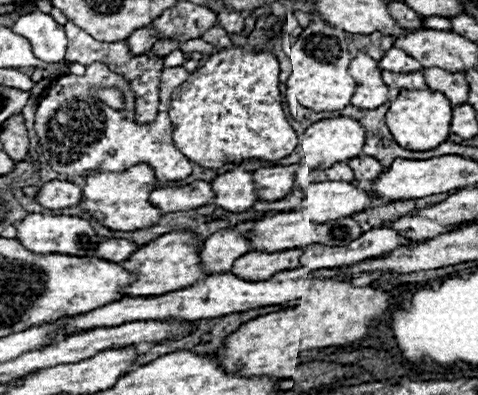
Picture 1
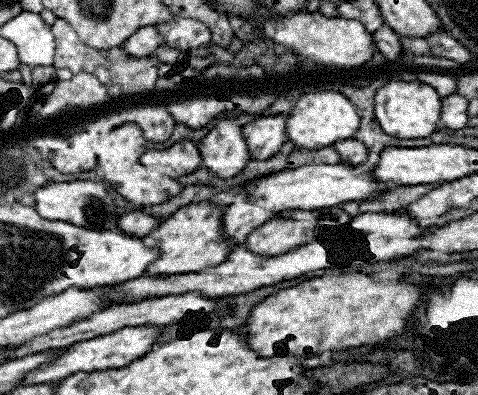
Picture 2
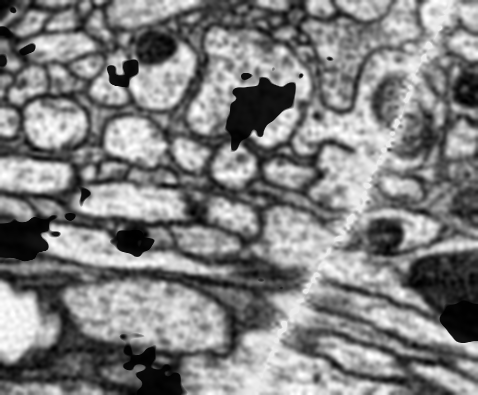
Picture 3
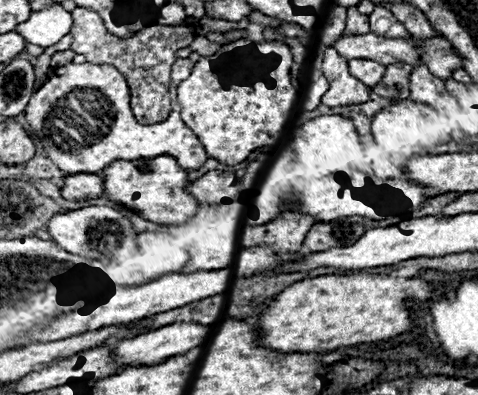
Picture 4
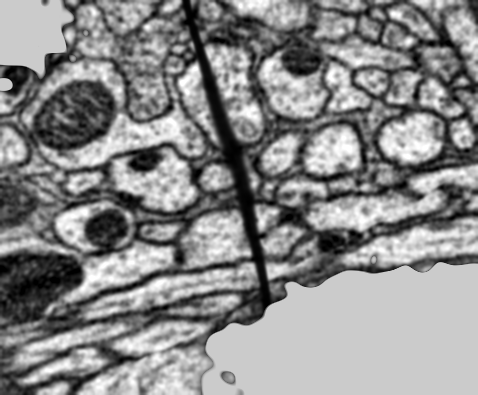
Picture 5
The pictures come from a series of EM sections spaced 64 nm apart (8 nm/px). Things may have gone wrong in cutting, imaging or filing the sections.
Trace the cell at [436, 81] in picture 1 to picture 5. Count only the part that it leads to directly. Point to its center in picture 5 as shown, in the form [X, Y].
[433, 96]

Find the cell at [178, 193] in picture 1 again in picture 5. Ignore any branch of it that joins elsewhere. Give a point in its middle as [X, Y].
[218, 176]

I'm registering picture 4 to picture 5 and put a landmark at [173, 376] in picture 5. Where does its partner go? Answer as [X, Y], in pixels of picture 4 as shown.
[173, 387]

